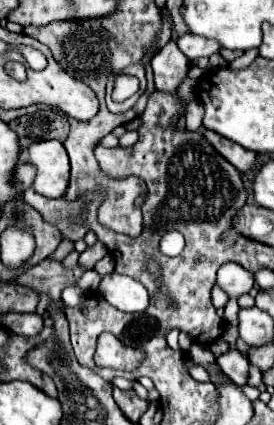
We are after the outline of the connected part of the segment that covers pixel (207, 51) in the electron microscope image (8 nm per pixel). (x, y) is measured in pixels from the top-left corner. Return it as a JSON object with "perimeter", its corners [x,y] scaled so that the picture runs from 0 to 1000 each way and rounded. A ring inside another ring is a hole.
{"perimeter":[[[701,80],[657,85],[650,89],[650,113],[679,127],[686,141],[715,141],[715,136],[737,136],[737,132],[774,132],[781,122],[803,118],[788,94],[759,94],[759,89],[701,85]]]}

